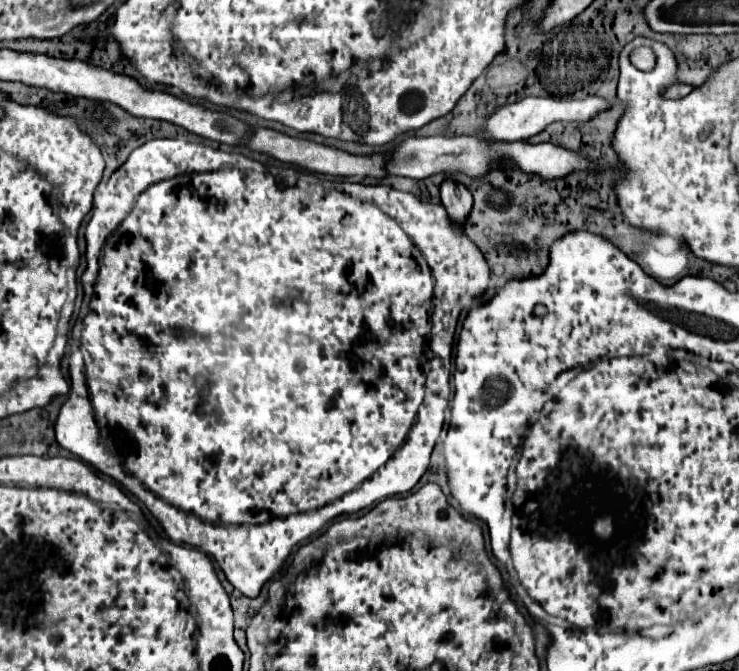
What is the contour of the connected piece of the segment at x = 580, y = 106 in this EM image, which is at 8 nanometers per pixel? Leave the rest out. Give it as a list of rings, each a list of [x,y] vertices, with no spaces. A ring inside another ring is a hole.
[[[588,96],[584,100],[564,100],[564,102],[554,100],[554,98],[524,98],[520,102],[498,108],[486,122],[486,132],[496,140],[508,140],[508,142],[526,140],[528,136],[534,136],[536,132],[544,130],[544,126],[548,126],[556,120],[568,120],[568,122],[590,120],[590,116],[596,116],[598,112],[602,112],[606,108],[608,108],[608,104],[596,96]]]

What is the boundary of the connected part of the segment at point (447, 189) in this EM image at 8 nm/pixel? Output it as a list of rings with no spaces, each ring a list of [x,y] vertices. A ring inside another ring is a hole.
[[[446,178],[442,182],[442,186],[440,186],[440,196],[442,196],[442,204],[448,210],[448,216],[452,220],[464,224],[466,218],[468,218],[468,212],[472,208],[472,194],[470,194],[470,190],[464,184]]]

